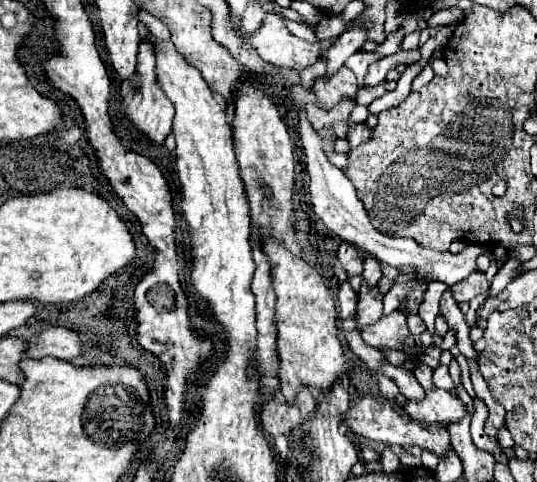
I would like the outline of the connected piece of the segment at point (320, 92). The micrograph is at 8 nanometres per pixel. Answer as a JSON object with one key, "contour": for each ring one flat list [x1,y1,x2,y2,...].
{"contour":[[341,66,339,72,335,76,331,76,329,80,317,78,315,86,313,86,313,92,319,100,319,108,325,108,325,110,335,108,343,98,355,100,357,90,359,90,357,78,347,66]]}

